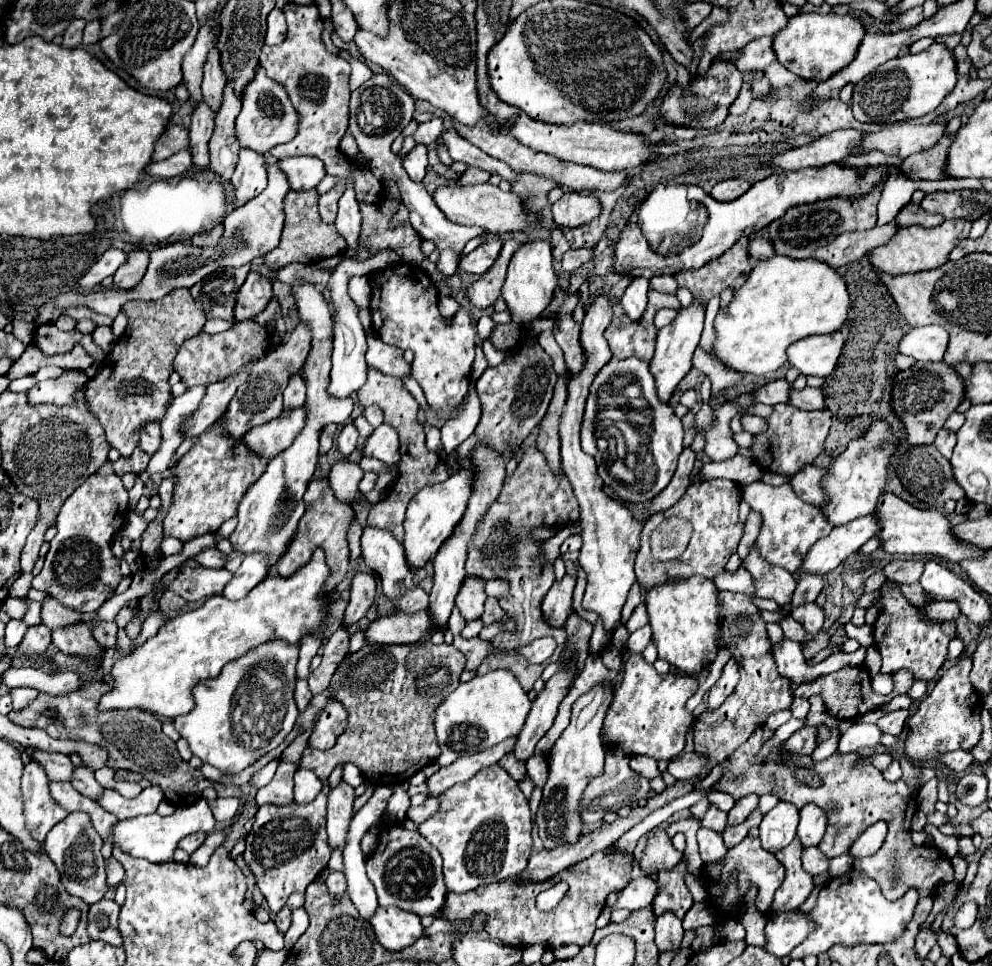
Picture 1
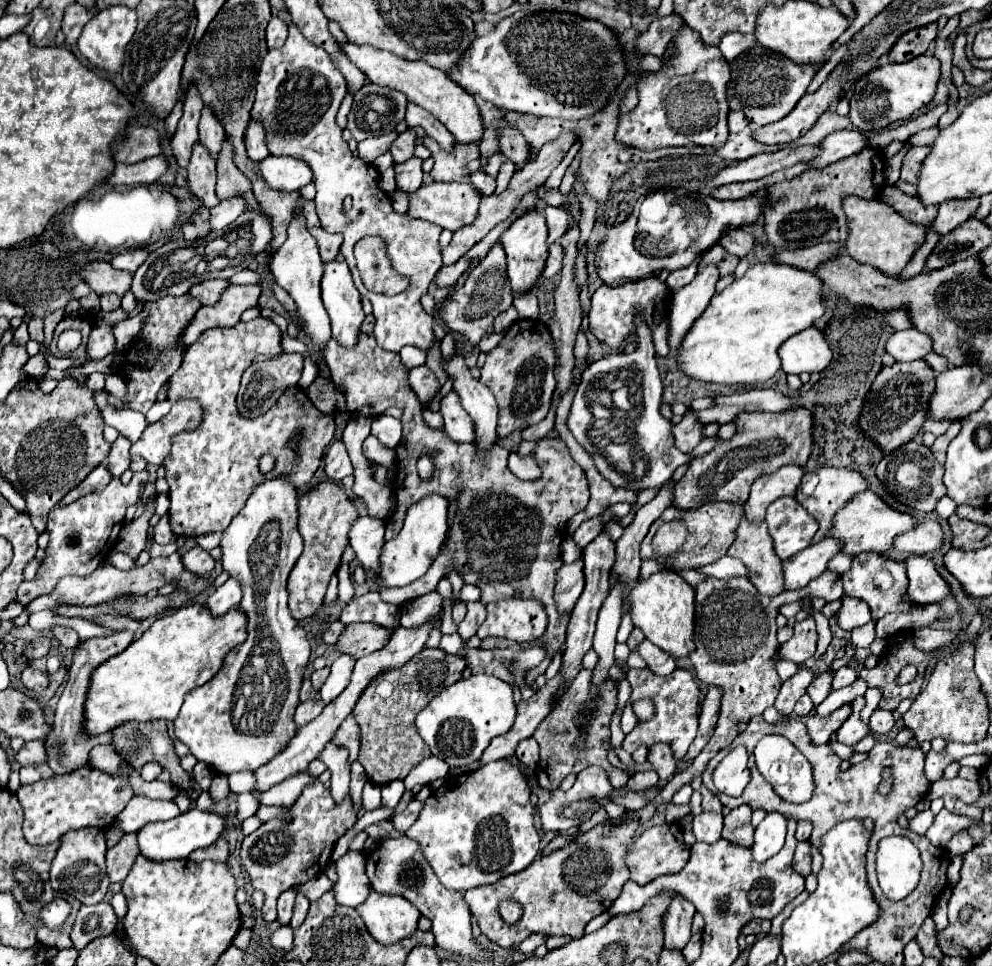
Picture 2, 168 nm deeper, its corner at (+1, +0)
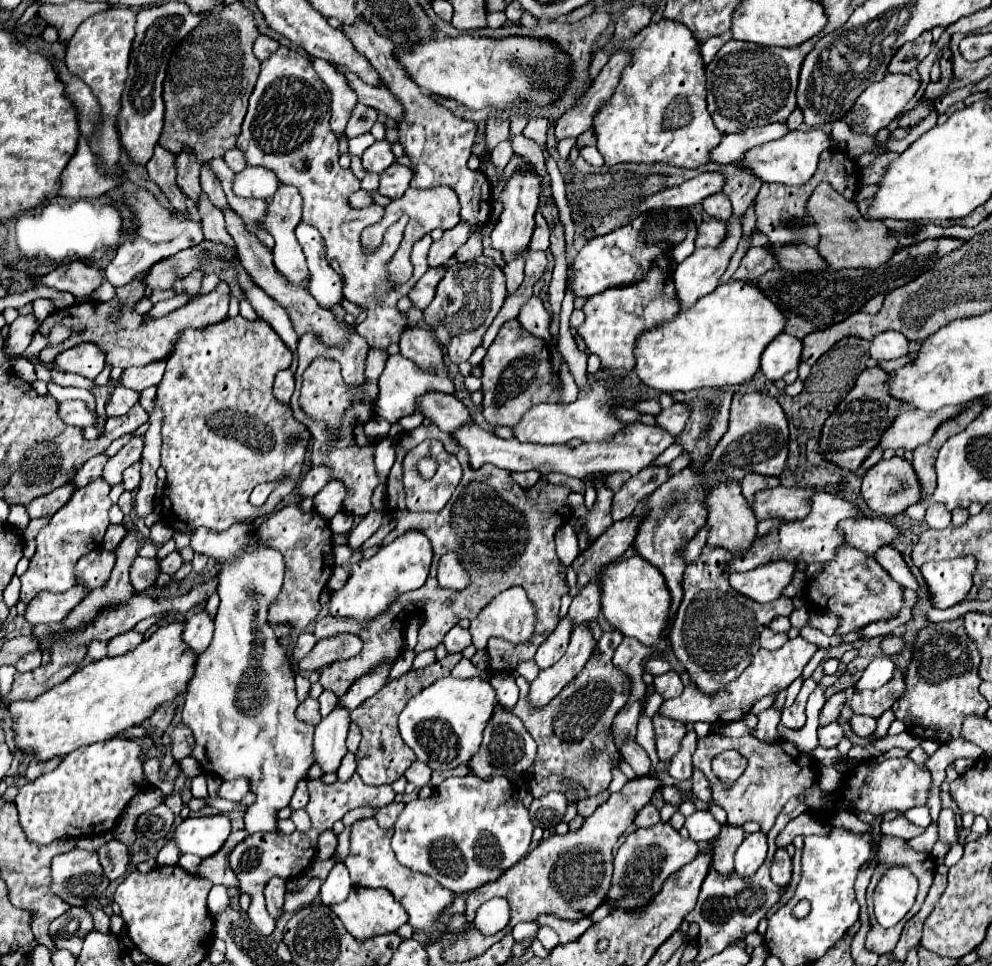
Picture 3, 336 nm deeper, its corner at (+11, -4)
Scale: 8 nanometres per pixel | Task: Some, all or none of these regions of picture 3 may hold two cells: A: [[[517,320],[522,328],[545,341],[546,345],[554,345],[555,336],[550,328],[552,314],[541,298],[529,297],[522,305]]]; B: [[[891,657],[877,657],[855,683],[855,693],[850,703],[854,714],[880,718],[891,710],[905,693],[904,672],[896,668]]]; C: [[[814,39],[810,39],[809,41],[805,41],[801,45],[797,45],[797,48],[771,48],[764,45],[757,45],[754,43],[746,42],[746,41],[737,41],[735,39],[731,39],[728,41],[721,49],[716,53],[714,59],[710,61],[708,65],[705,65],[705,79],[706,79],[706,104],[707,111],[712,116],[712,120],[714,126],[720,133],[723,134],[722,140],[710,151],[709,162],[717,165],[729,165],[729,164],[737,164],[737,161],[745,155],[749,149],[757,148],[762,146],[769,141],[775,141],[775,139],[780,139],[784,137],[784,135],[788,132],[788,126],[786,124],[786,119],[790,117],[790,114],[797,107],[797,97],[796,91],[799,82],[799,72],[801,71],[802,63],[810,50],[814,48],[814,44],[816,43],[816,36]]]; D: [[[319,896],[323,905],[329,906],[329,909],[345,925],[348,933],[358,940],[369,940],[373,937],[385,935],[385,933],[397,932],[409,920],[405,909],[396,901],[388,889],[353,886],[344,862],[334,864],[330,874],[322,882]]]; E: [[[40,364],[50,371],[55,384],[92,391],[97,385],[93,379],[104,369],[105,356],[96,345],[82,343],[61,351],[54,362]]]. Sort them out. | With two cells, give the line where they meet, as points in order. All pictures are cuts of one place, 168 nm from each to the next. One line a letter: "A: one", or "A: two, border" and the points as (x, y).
A: one
B: two, border (895, 667), (893, 677), (882, 686), (874, 689), (856, 690)
C: two, border (785, 122), (778, 121), (761, 126), (745, 127), (723, 135)
D: two, border (353, 886), (344, 900), (329, 906)
E: two, border (52, 363), (56, 369), (64, 372), (73, 372), (92, 380)

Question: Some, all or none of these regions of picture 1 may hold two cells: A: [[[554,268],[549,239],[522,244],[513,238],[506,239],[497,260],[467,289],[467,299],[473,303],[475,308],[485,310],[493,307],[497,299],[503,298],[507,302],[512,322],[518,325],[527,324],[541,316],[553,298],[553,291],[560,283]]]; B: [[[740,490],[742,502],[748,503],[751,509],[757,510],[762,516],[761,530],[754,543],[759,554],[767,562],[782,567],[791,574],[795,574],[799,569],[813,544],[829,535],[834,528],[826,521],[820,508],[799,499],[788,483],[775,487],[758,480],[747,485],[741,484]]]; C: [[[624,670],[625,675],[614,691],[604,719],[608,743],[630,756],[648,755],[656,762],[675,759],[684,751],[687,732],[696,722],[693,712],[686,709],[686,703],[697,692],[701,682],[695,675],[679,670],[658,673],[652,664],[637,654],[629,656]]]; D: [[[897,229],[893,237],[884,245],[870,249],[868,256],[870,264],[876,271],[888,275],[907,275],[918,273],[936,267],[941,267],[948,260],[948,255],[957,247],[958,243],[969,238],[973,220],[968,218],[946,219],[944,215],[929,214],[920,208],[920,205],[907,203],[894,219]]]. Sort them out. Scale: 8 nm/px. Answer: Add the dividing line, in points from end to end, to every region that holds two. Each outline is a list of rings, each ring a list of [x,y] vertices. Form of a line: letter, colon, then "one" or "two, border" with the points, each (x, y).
A: two, border (522, 244), (508, 261), (501, 288), (502, 297)
B: one
C: one
D: two, border (946, 220), (930, 227), (918, 224), (897, 226)

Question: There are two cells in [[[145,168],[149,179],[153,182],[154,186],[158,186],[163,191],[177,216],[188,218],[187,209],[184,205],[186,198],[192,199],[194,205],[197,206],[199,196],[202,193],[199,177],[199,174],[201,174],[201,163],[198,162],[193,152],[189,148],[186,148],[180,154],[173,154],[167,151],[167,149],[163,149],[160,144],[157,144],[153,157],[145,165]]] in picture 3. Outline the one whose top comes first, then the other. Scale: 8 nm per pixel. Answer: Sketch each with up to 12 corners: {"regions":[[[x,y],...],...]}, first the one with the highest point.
{"regions":[[[157,144],[145,165],[149,179],[188,218],[177,183],[175,154]],[[186,148],[175,154],[177,183],[198,205],[201,163]]]}

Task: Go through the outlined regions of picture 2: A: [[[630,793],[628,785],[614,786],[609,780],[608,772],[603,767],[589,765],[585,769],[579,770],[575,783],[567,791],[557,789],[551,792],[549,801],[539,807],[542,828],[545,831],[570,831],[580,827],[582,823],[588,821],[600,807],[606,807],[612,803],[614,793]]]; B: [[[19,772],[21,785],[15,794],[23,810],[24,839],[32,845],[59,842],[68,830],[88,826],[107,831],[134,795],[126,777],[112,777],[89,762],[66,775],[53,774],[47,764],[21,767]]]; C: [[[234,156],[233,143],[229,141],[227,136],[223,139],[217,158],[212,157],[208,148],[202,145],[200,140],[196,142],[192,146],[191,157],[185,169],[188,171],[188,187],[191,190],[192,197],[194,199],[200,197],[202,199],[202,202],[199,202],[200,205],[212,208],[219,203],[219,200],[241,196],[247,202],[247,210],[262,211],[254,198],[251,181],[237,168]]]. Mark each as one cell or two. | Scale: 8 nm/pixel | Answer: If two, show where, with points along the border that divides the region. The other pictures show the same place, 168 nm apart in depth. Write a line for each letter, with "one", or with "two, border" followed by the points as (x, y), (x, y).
A: one
B: two, border (55, 776), (45, 780), (21, 784)
C: two, border (215, 158), (216, 181), (214, 192), (219, 199)

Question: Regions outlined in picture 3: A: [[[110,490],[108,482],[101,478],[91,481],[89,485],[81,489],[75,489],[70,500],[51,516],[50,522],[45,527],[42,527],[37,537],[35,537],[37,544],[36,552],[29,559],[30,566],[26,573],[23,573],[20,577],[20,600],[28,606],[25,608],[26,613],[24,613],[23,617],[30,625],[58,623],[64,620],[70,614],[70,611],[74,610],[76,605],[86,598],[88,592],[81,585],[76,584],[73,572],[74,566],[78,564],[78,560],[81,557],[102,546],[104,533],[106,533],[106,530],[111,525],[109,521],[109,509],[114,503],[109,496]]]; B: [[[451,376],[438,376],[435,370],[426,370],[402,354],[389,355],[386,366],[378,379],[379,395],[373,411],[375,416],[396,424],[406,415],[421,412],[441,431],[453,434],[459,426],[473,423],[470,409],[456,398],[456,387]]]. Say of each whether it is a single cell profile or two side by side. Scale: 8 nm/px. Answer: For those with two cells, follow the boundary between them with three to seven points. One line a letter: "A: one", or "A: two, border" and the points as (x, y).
A: two, border (75, 584), (63, 592), (41, 590), (27, 604)
B: two, border (454, 395), (435, 391), (428, 392), (417, 400), (417, 411)

